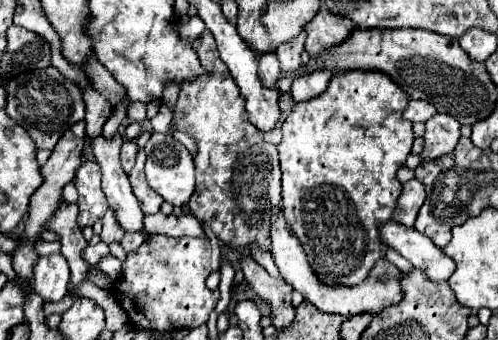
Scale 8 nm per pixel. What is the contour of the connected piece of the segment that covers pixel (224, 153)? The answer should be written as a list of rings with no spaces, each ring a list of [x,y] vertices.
[[[204,30],[194,42],[206,72],[194,82],[182,82],[174,106],[172,124],[176,130],[196,140],[196,192],[188,206],[196,220],[206,224],[218,240],[230,248],[250,248],[258,244],[270,250],[270,220],[282,210],[280,164],[274,144],[264,142],[262,132],[246,118],[244,100],[226,64],[218,58],[214,36]]]

